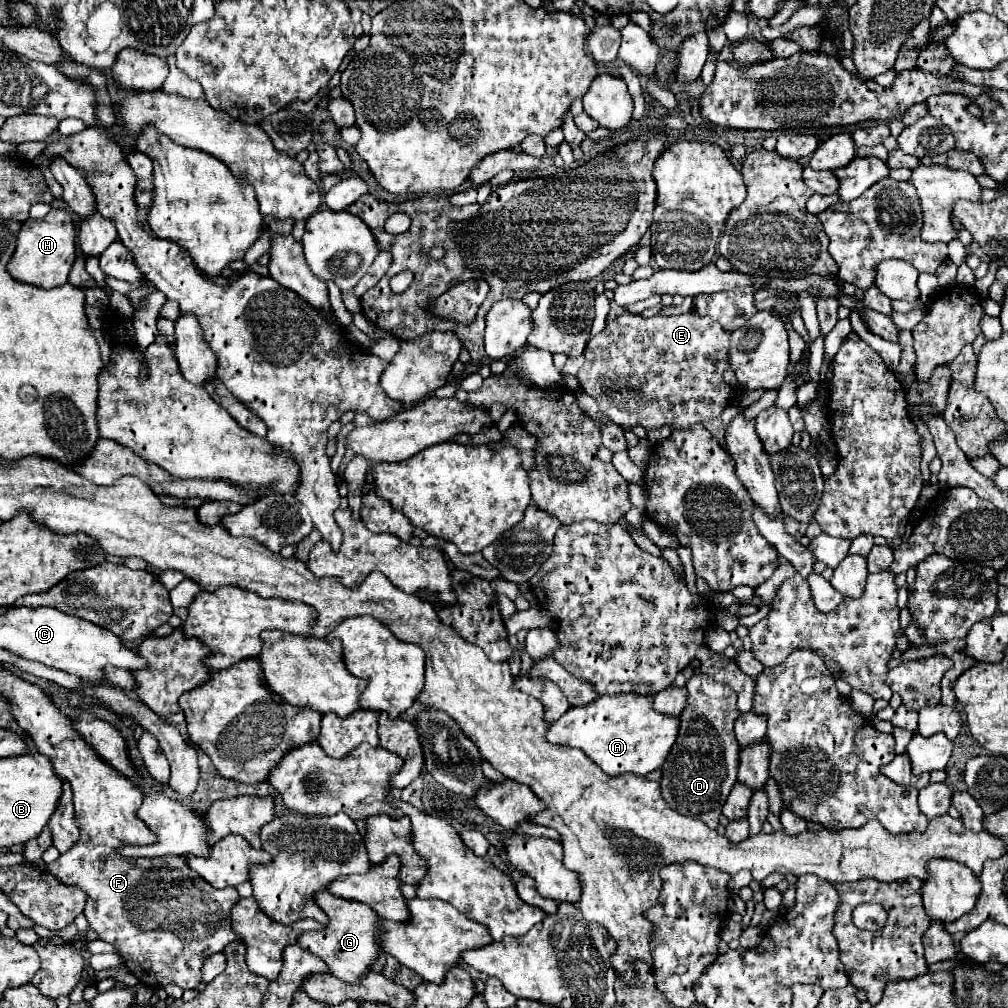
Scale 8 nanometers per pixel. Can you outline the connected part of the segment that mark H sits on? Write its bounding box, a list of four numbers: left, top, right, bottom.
[7,207,75,289]

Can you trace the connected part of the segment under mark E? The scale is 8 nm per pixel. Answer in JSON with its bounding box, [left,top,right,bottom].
[577,311,739,431]

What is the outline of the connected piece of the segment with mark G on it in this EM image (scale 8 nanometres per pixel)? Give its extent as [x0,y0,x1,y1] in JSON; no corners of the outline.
[297,891,383,983]

